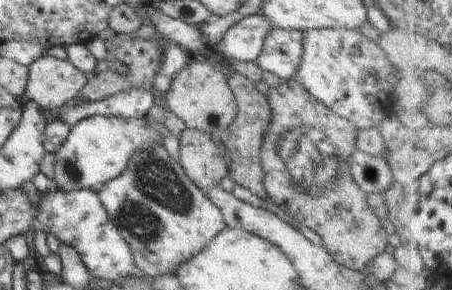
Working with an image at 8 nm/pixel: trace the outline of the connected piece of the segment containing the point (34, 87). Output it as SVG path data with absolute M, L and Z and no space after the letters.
M47 54L27 69L29 77L24 96L42 110L58 110L76 101L88 79L68 60L61 61Z

